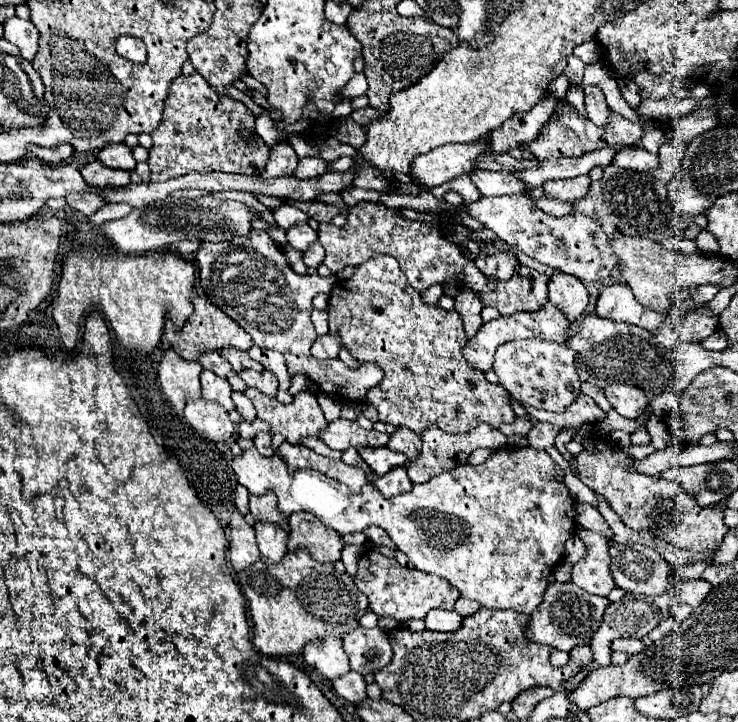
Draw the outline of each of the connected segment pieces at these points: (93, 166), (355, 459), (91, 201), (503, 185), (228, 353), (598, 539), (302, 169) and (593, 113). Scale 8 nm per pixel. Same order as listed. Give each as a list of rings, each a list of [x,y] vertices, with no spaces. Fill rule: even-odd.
[[[100,160],[86,164],[80,172],[88,184],[96,184],[96,186],[128,186],[130,184],[130,172],[128,170],[108,168]]]
[[[348,448],[344,454],[342,454],[342,460],[346,464],[352,464],[352,466],[360,466],[368,476],[372,476],[372,470],[368,468],[368,464],[364,464],[364,460],[360,460],[360,454],[356,448]]]
[[[70,194],[66,198],[66,202],[68,202],[68,206],[80,210],[86,216],[90,216],[92,212],[96,212],[98,208],[102,208],[106,204],[102,200],[102,196],[98,196],[98,194]]]
[[[472,170],[472,182],[478,186],[482,196],[506,196],[506,194],[528,194],[528,184],[522,184],[510,172],[490,172],[490,170]]]
[[[232,346],[222,348],[220,354],[222,354],[222,358],[226,358],[226,360],[234,366],[236,372],[242,372],[242,370],[248,370],[248,368],[250,368],[250,370],[256,370],[256,372],[262,372],[262,370],[264,370],[264,366],[262,366],[260,362],[254,362],[254,360],[248,356],[248,352],[236,350],[236,348],[232,348]]]
[[[580,530],[578,536],[586,546],[586,556],[574,564],[572,582],[590,594],[608,596],[610,590],[616,588],[612,582],[608,542],[604,536],[590,530]]]
[[[322,158],[299,159],[294,176],[298,179],[311,179],[326,172],[326,162]]]
[[[588,86],[584,90],[586,94],[586,112],[590,116],[590,120],[604,128],[608,126],[608,116],[610,116],[610,106],[606,104],[606,98],[604,98],[604,92],[598,88],[598,86]]]

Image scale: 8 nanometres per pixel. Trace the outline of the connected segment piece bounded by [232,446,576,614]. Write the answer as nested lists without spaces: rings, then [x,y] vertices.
[[[530,446],[514,450],[502,448],[478,466],[460,464],[430,482],[416,484],[408,494],[392,498],[384,498],[372,484],[366,484],[360,494],[352,494],[346,484],[340,484],[316,470],[290,470],[278,454],[264,458],[256,448],[244,450],[242,456],[234,458],[232,468],[238,482],[246,486],[250,494],[260,496],[274,492],[278,496],[278,510],[284,518],[296,512],[310,512],[340,536],[362,532],[372,524],[384,528],[396,548],[410,558],[414,568],[446,578],[464,598],[490,610],[512,608],[522,614],[532,614],[540,606],[540,600],[544,600],[548,576],[554,566],[564,560],[564,544],[572,538],[576,528],[574,500],[564,484],[564,470],[558,468],[544,450],[534,450]]]

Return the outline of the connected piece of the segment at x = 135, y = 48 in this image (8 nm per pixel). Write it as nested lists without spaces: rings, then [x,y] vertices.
[[[120,36],[116,42],[116,52],[120,52],[120,56],[132,60],[132,62],[146,62],[146,46],[142,40],[132,38],[132,36]]]

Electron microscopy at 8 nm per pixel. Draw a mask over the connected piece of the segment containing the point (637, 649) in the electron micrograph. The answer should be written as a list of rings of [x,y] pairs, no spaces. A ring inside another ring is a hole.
[[[634,638],[632,640],[614,640],[612,650],[620,650],[628,656],[634,656],[634,654],[644,652],[644,644],[642,644],[642,640],[634,640]]]

